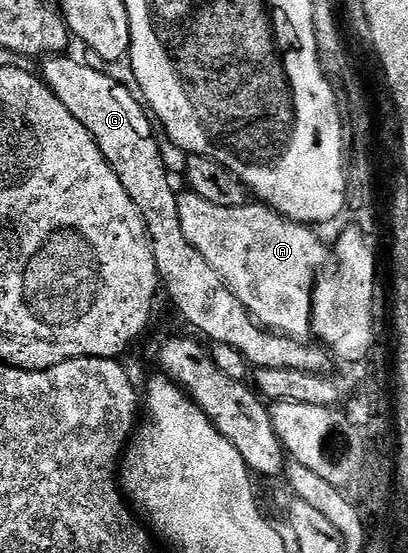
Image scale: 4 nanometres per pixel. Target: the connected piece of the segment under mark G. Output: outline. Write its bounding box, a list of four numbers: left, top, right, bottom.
[41,53,329,372]

